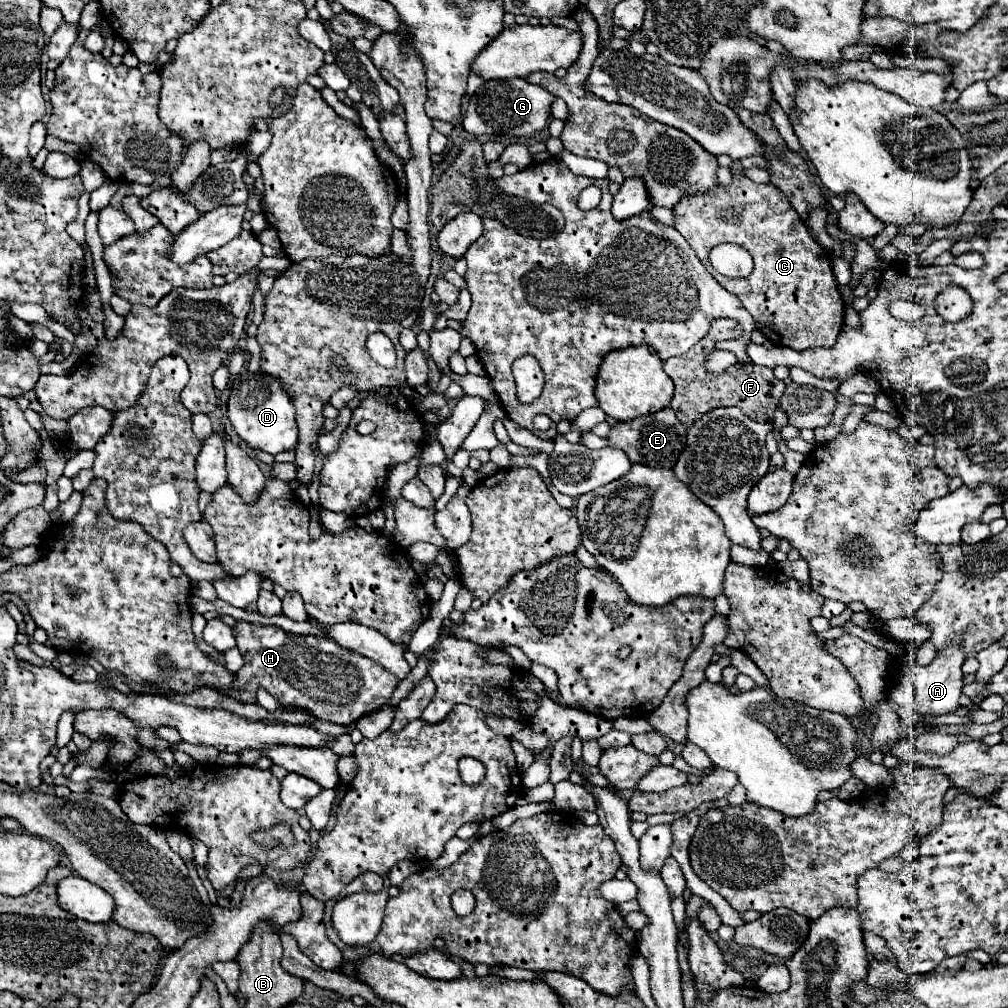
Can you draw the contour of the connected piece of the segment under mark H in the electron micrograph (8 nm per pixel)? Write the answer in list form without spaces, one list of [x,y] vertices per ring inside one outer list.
[[[237,621],[235,629],[239,633],[237,647],[243,655],[243,667],[235,673],[235,683],[229,691],[241,703],[257,703],[257,689],[263,687],[283,707],[305,709],[317,719],[351,725],[387,703],[399,683],[379,663],[339,647],[329,637],[287,635],[281,627],[263,627],[245,621]]]

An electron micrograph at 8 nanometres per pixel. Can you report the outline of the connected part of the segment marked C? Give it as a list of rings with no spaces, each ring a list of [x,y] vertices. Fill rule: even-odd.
[[[735,175],[733,183],[729,187],[717,185],[711,191],[695,197],[683,197],[679,201],[679,207],[673,209],[675,213],[675,229],[687,239],[687,243],[695,249],[705,269],[731,293],[739,297],[743,307],[751,313],[751,317],[757,323],[757,329],[767,335],[769,341],[781,347],[791,349],[807,349],[807,347],[831,347],[835,345],[835,339],[843,327],[843,313],[845,303],[839,293],[839,287],[835,285],[835,275],[831,271],[831,261],[825,249],[809,235],[807,225],[803,219],[795,213],[787,197],[775,187],[775,185],[759,185],[751,181],[745,175]],[[719,243],[735,243],[745,245],[745,249],[751,253],[755,267],[749,277],[745,279],[731,279],[721,277],[709,263],[709,251]]]

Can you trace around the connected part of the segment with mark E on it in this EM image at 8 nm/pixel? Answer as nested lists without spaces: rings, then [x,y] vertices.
[[[665,407],[647,417],[637,417],[633,421],[615,423],[611,427],[611,433],[607,439],[609,439],[611,447],[625,451],[627,457],[631,459],[631,463],[641,463],[641,465],[659,467],[659,469],[673,469],[685,447],[687,429],[675,417],[675,411],[671,407]]]

